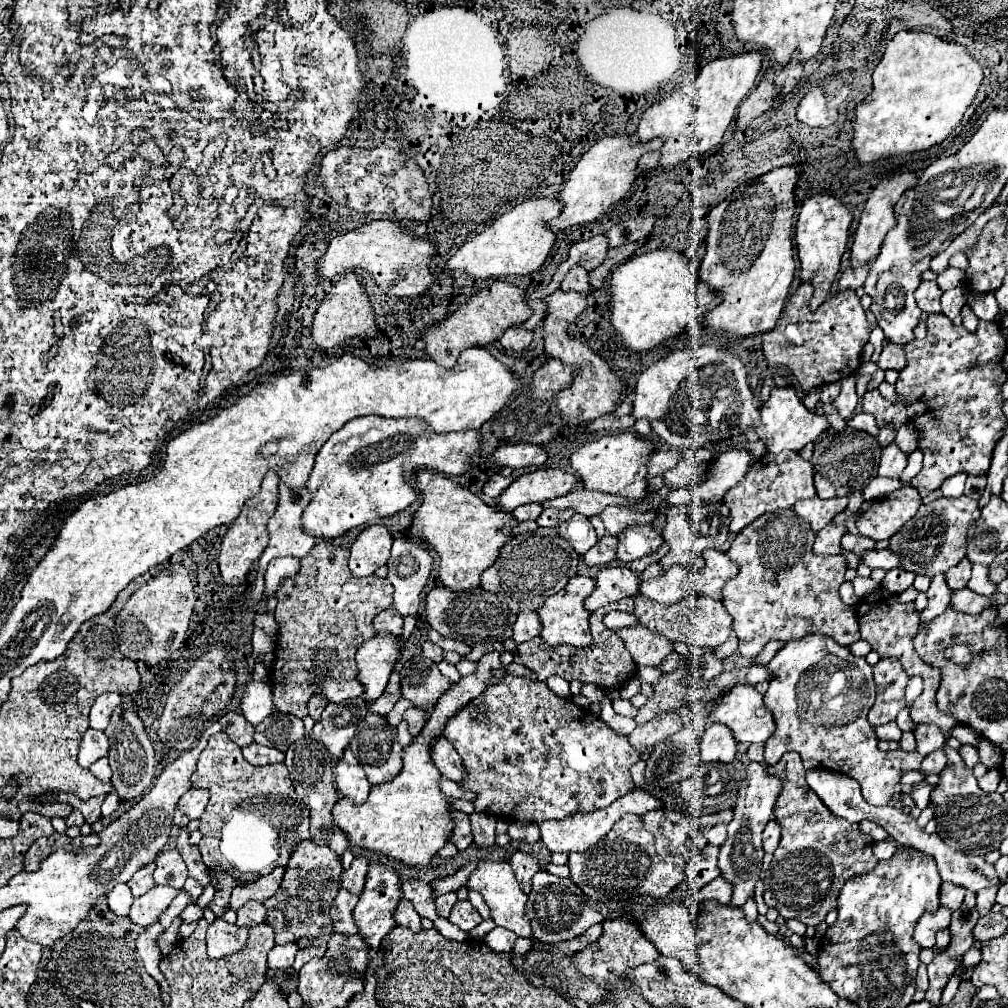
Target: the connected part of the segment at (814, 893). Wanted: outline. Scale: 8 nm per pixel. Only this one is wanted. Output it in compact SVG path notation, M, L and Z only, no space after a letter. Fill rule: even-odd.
M787 752L781 758L781 768L771 768L771 772L783 776L783 788L773 808L783 832L773 860L763 872L765 904L775 908L785 920L795 918L805 926L819 926L827 912L837 908L837 896L845 882L877 866L877 858L871 852L873 840L859 830L859 824L851 824L827 810L807 786L805 768L797 752Z

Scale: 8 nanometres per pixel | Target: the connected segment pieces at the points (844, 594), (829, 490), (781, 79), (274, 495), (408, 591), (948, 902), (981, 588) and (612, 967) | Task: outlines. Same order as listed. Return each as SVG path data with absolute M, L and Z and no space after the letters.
M843 582L843 586L841 586L839 594L841 594L841 600L843 600L847 606L853 606L853 604L857 604L857 602L859 602L859 600L857 600L857 596L855 596L855 592L853 592L851 582Z
M843 430L839 434L831 434L815 444L813 454L813 468L815 468L815 488L817 496L833 498L833 496L847 496L849 492L863 490L869 480L877 476L877 464L881 460L881 446L877 438L867 432L857 430Z
M793 56L793 60L781 72L777 72L775 84L781 88L783 94L789 94L801 80L801 74L803 74L803 64Z
M271 472L271 474L267 474L263 478L259 496L245 502L245 508L241 510L239 518L235 518L235 522L231 524L231 528L223 536L221 552L219 552L219 570L221 570L221 576L223 576L225 584L241 584L241 582L245 582L251 564L267 548L267 542L269 542L267 520L273 516L273 512L277 508L277 498L279 498L279 476L275 472Z
M397 538L393 542L387 568L387 578L395 588L393 606L401 616L417 614L421 604L421 592L433 570L431 552L413 540Z
M943 882L943 886L941 886L941 906L949 908L949 910L957 910L957 908L963 904L965 892L967 892L967 890L963 890L963 888L957 886L957 884Z
M973 564L971 580L967 586L981 596L993 596L997 592L997 586L989 582L989 566L983 566L983 564Z
M613 918L603 922L603 934L599 936L599 948L587 948L575 954L575 966L587 976L599 982L599 986L607 988L609 984L619 984L619 978L623 976L623 970L631 966L639 966L643 962L651 962L659 956L657 948L651 946L651 942L645 938L645 934L639 930L637 922L631 918Z

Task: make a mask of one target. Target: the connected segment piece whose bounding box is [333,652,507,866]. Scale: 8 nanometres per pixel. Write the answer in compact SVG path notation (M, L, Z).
M485 654L477 662L477 670L471 676L461 678L459 684L451 686L451 690L443 694L439 704L433 708L427 728L423 728L423 734L415 736L413 742L403 748L403 770L395 776L395 780L383 786L373 786L369 798L361 806L357 806L351 798L341 798L337 802L337 806L333 808L333 818L339 824L339 828L349 836L349 842L353 846L383 852L389 858L413 866L431 862L431 858L447 844L455 826L451 820L453 806L449 804L449 798L439 790L441 772L433 764L431 744L439 736L443 736L445 722L451 716L455 716L465 704L481 696L489 686L503 682L505 674L507 672L501 664L501 654Z

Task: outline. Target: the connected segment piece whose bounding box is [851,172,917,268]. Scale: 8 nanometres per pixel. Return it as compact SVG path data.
M905 172L905 174L901 174L901 176L897 176L897 178L891 178L891 180L881 180L875 188L873 188L873 192L869 194L869 200L867 200L867 204L865 204L865 210L863 210L863 214L861 214L861 220L859 220L859 226L857 226L857 230L855 230L855 240L853 240L853 246L851 246L851 266L853 268L859 268L859 266L863 266L865 262L871 262L871 260L875 260L877 256L879 256L879 250L881 250L881 244L883 244L883 238L885 238L885 234L891 230L891 226L895 226L895 212L893 212L893 208L895 208L895 204L897 204L897 200L901 198L901 194L905 192L905 190L909 190L909 188L913 188L917 184L917 176L913 174L913 172Z

